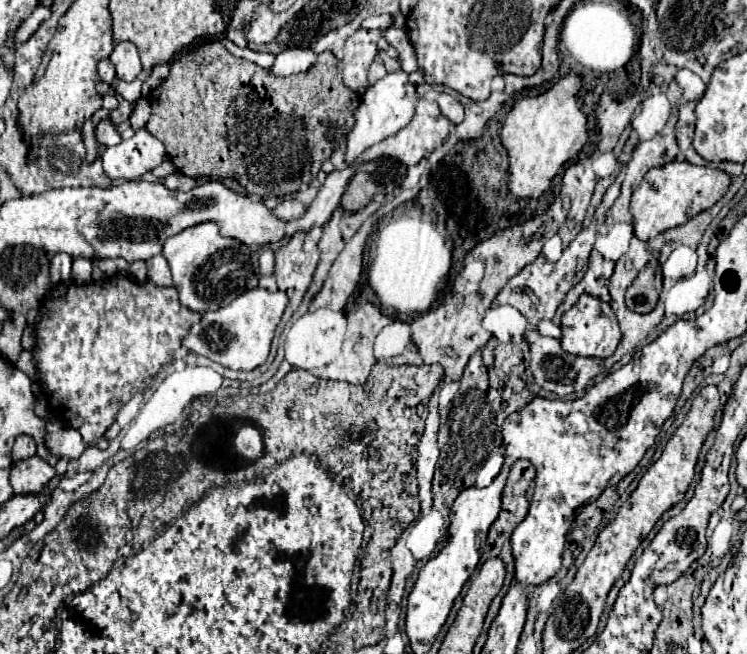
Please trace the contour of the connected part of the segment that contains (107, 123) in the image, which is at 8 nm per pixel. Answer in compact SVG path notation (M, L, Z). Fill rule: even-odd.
M101 119L95 127L95 137L101 145L117 145L121 141L121 135L111 119Z

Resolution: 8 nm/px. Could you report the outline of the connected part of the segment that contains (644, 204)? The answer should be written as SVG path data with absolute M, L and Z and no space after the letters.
M671 161L667 165L649 169L641 185L633 191L631 205L629 205L633 215L635 235L641 241L647 241L657 233L663 233L671 227L687 223L691 217L713 207L725 195L729 183L731 183L731 177L725 171L699 167L689 161Z

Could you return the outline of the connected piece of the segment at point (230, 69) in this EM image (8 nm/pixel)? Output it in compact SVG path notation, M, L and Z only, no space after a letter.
M203 41L183 51L173 61L169 77L147 95L151 117L145 129L163 141L169 159L187 177L233 177L249 195L285 197L315 179L323 161L329 159L333 145L323 121L339 123L335 139L341 139L353 127L359 99L359 93L343 85L337 59L329 51L319 53L319 61L303 73L275 77L263 67L231 55L219 41Z

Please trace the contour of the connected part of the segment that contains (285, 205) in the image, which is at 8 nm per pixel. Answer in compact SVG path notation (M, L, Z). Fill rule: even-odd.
M285 199L283 203L279 203L275 209L273 209L273 215L281 221L293 221L293 219L299 219L303 213L305 213L305 205L299 203L299 201L293 201L293 199Z

